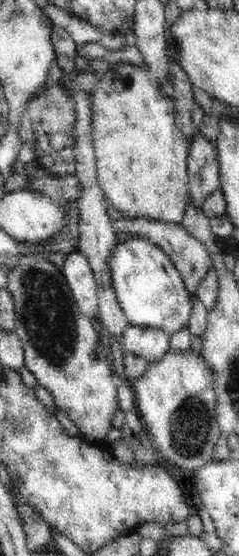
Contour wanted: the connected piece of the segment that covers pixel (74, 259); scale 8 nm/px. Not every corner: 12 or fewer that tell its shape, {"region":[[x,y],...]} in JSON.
{"region":[[66,254],[62,272],[81,313],[99,311],[98,286],[87,258]]}

